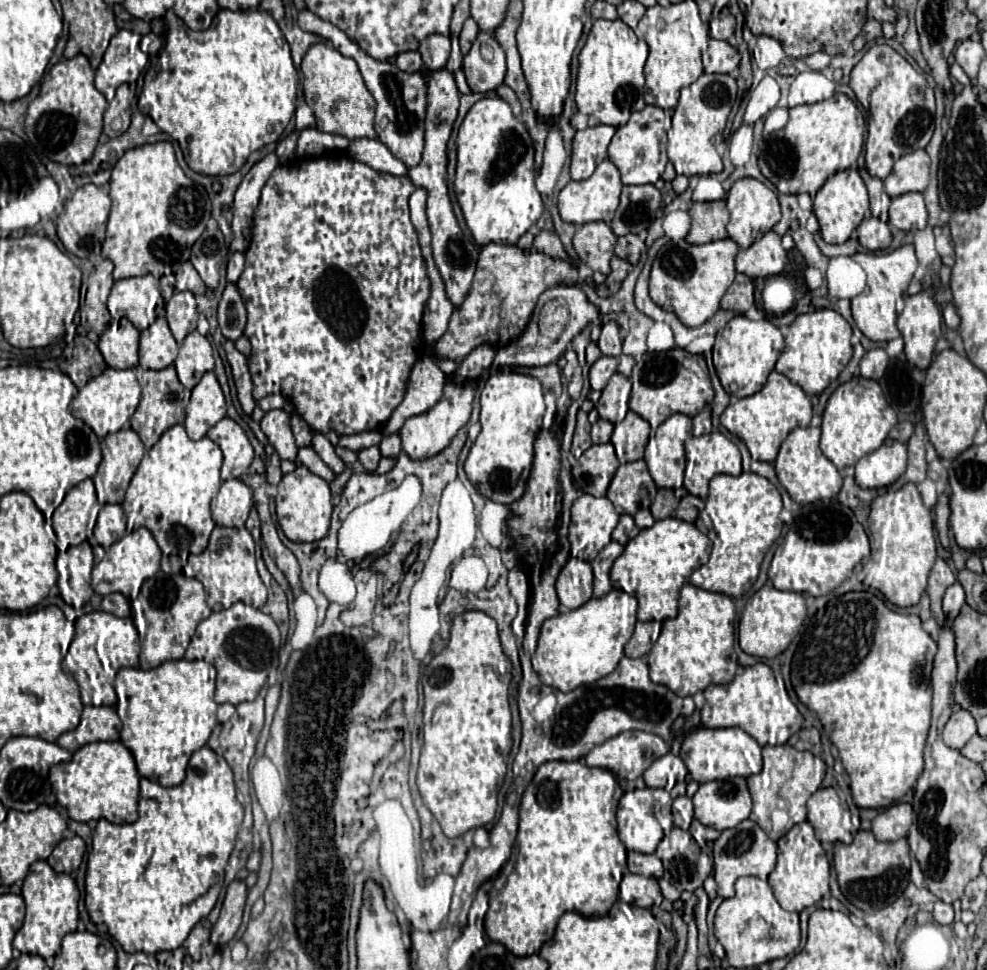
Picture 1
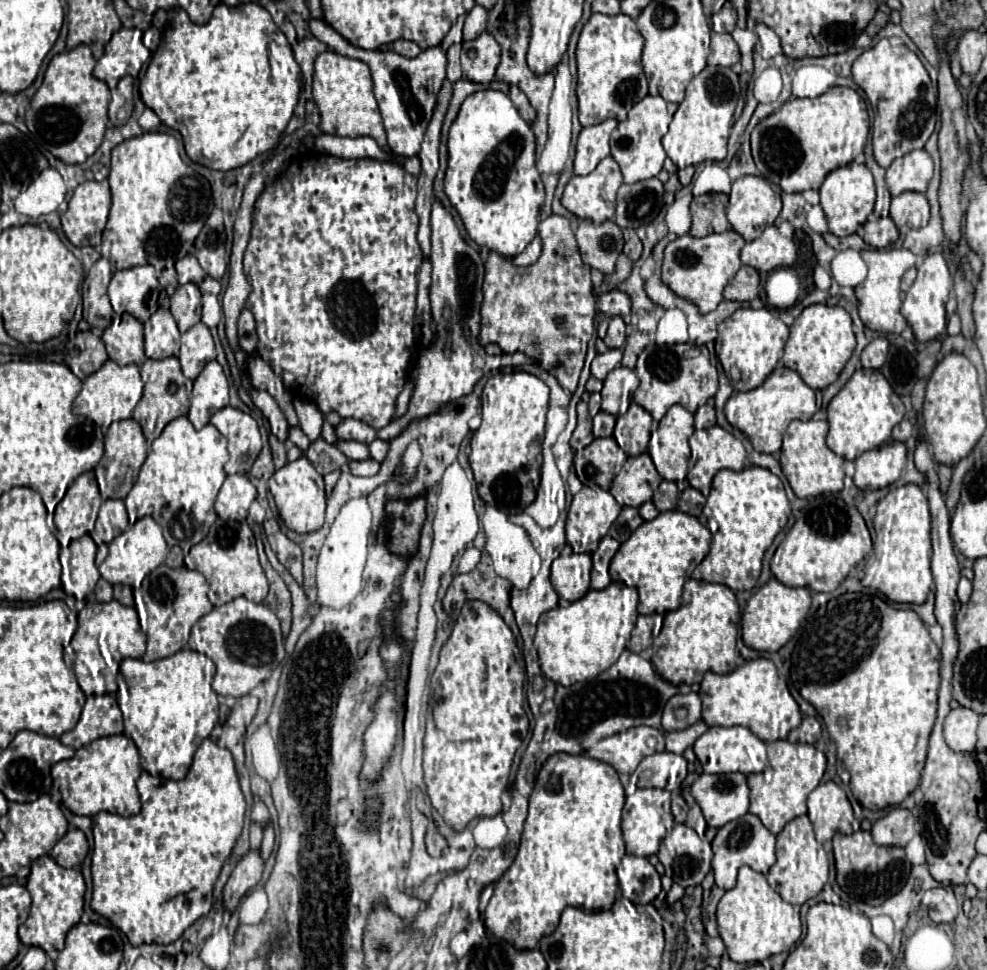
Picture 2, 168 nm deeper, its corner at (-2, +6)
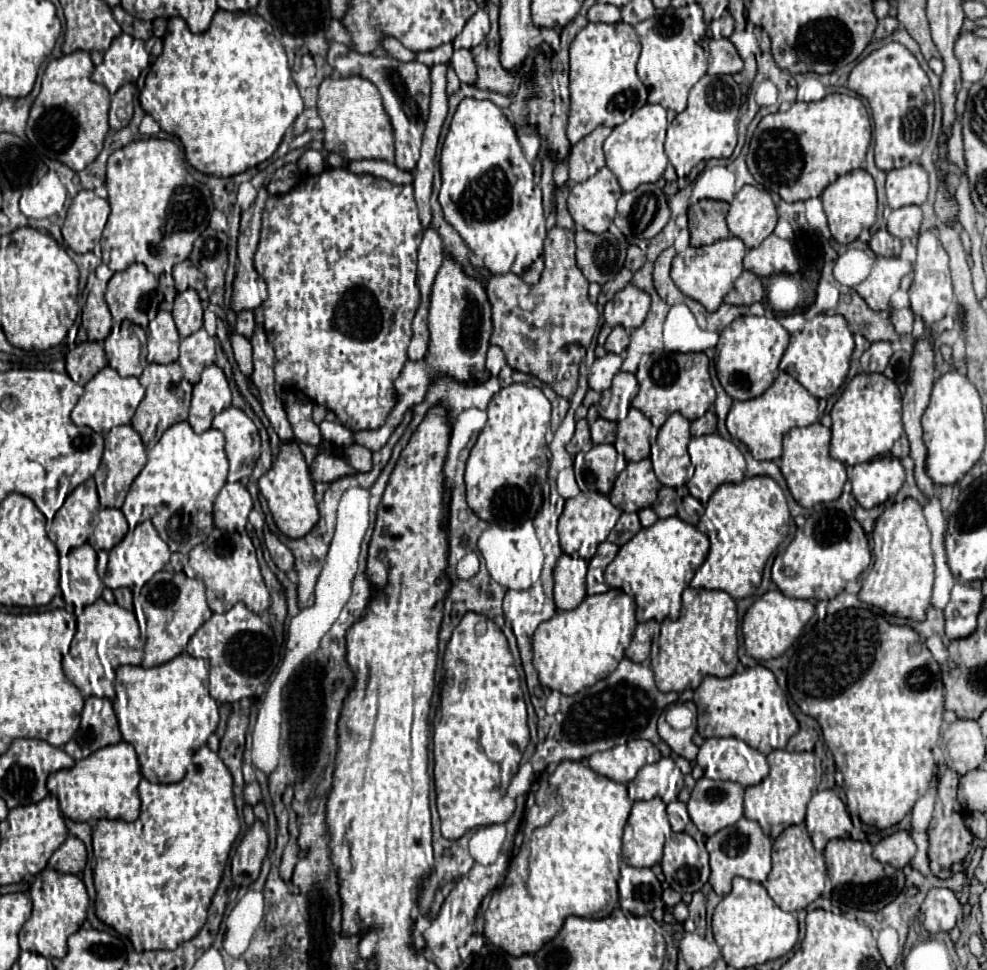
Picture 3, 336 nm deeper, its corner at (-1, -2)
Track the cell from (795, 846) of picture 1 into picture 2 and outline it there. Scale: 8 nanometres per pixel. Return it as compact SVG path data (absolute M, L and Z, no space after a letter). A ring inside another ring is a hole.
M798 816L790 820L776 836L776 864L770 868L766 878L772 890L776 890L786 902L798 906L814 898L824 888L824 884L828 882L828 856L822 844L816 842L808 816Z

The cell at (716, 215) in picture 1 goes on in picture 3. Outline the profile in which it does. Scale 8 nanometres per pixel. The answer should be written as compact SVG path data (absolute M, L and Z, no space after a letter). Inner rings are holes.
M699 200L689 208L691 246L705 246L729 238L725 224L729 204L721 200Z

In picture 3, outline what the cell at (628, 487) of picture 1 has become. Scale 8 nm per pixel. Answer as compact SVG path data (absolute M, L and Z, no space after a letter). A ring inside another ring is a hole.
M645 458L627 464L615 480L609 500L621 512L639 512L657 500L659 488L661 484L654 474L651 460Z

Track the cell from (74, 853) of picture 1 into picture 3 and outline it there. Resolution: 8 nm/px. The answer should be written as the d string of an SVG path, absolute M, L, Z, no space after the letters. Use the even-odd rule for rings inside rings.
M69 836L49 858L49 866L61 874L79 874L83 872L85 862L87 862L85 844L75 836Z

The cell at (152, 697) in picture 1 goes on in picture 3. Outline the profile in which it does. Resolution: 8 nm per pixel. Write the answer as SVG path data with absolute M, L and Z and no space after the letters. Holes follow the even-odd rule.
M187 652L179 654L171 662L161 666L143 668L143 666L119 666L115 678L117 696L113 700L113 710L119 720L119 730L123 740L129 742L139 758L141 774L155 784L173 784L181 782L193 754L207 744L207 738L215 732L219 724L217 702L209 696L209 662L189 656Z

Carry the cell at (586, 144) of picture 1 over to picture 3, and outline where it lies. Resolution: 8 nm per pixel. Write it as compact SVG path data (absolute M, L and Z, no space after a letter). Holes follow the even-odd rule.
M597 126L587 138L581 138L569 154L569 180L573 184L585 182L591 178L599 168L605 166L603 156L603 142L611 134L611 128Z

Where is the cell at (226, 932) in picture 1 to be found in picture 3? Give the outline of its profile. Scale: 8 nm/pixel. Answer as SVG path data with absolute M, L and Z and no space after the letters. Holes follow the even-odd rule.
M257 820L253 824L253 828L247 830L243 842L237 846L237 852L231 862L235 888L251 886L257 880L257 876L261 872L263 858L267 854L267 846L269 846L267 832L265 832L263 824Z

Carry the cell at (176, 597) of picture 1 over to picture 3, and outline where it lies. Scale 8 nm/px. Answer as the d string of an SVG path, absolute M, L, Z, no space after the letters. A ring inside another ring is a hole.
M157 572L140 594L134 597L133 611L140 633L146 639L143 668L159 666L179 656L195 630L211 618L211 608L205 602L205 586L197 578L187 578L183 572Z

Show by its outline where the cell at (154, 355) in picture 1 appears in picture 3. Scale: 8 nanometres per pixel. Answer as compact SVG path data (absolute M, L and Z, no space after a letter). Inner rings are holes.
M159 312L147 328L147 362L169 364L179 356L179 334L171 312Z

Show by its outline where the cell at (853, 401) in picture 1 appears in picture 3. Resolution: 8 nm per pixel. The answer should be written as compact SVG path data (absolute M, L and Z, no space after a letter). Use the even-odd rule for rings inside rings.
M857 374L843 390L831 410L831 456L847 466L889 454L891 446L903 434L901 394L893 380L883 374Z

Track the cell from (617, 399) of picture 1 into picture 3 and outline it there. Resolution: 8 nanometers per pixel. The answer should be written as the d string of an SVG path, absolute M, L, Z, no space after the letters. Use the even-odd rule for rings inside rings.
M619 372L613 378L613 384L605 392L601 392L601 399L597 405L599 416L613 422L626 418L631 402L637 396L637 390L637 378L629 372Z

